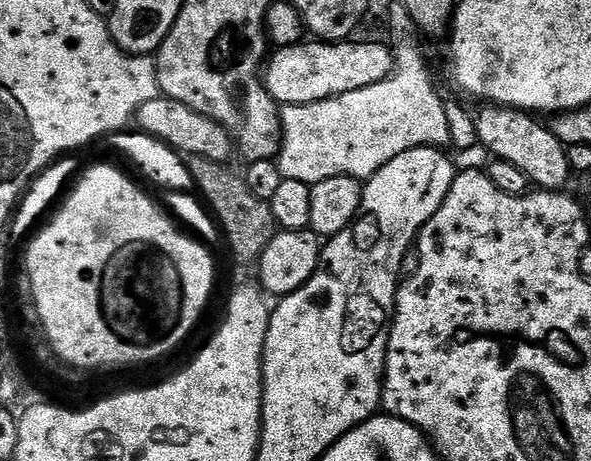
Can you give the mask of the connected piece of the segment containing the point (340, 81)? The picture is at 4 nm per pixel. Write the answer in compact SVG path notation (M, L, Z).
M356 40L335 43L307 41L278 47L266 63L265 85L280 105L303 105L334 98L377 84L390 76L393 70L393 52L386 43L355 42Z

